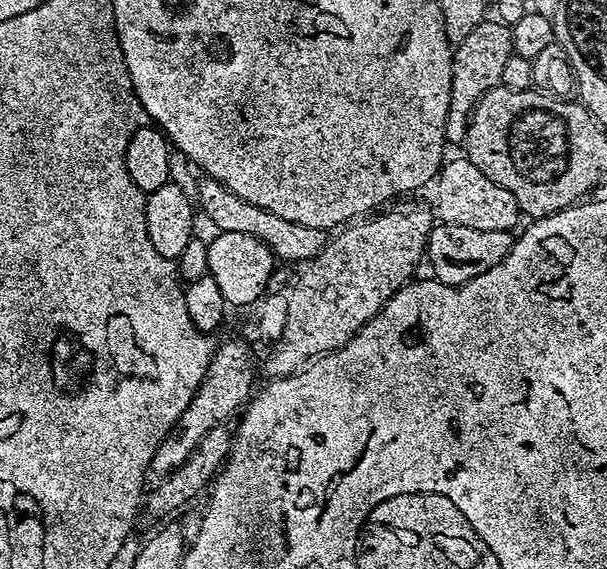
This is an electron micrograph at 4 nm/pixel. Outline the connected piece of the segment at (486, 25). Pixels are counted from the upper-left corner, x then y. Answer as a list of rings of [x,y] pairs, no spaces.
[[[485,18],[478,26],[474,26],[474,30],[462,43],[455,45],[452,53],[450,106],[446,114],[444,131],[444,139],[449,145],[463,145],[464,136],[468,132],[468,122],[472,119],[472,111],[490,89],[500,84],[502,70],[506,67],[506,58],[513,54],[512,29],[496,18]]]

